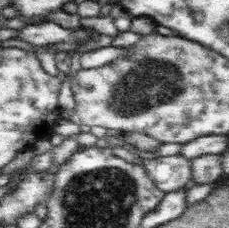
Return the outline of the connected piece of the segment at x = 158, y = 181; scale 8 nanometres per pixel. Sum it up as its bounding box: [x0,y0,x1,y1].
[134,155,192,193]

